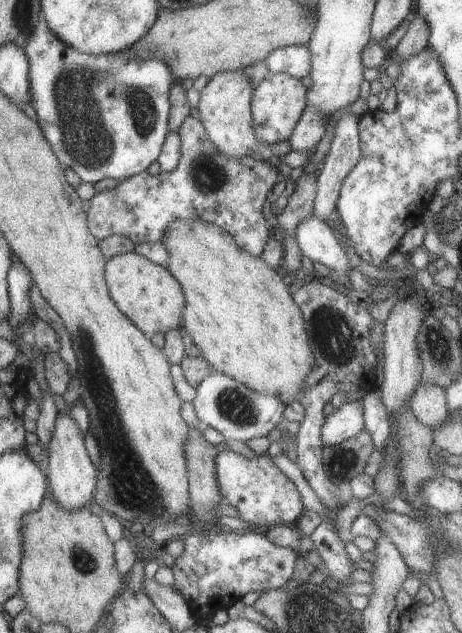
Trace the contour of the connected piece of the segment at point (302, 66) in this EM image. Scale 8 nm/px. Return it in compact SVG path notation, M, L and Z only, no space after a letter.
M302 45L278 48L268 54L266 64L270 73L286 73L299 79L304 78L312 72L312 52Z

